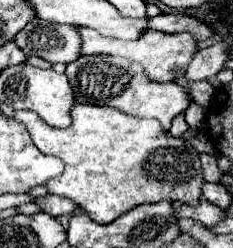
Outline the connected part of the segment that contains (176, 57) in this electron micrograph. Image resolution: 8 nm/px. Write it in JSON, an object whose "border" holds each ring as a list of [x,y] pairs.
{"border":[[[78,28],[80,38],[82,38],[82,56],[90,54],[112,54],[112,56],[122,56],[132,62],[138,62],[144,66],[144,74],[148,74],[150,80],[156,82],[172,82],[184,76],[188,62],[192,60],[196,52],[196,40],[192,40],[190,34],[162,34],[156,30],[144,30],[140,38],[136,40],[116,40],[116,38],[106,38],[100,36],[96,30],[90,28]]]}

